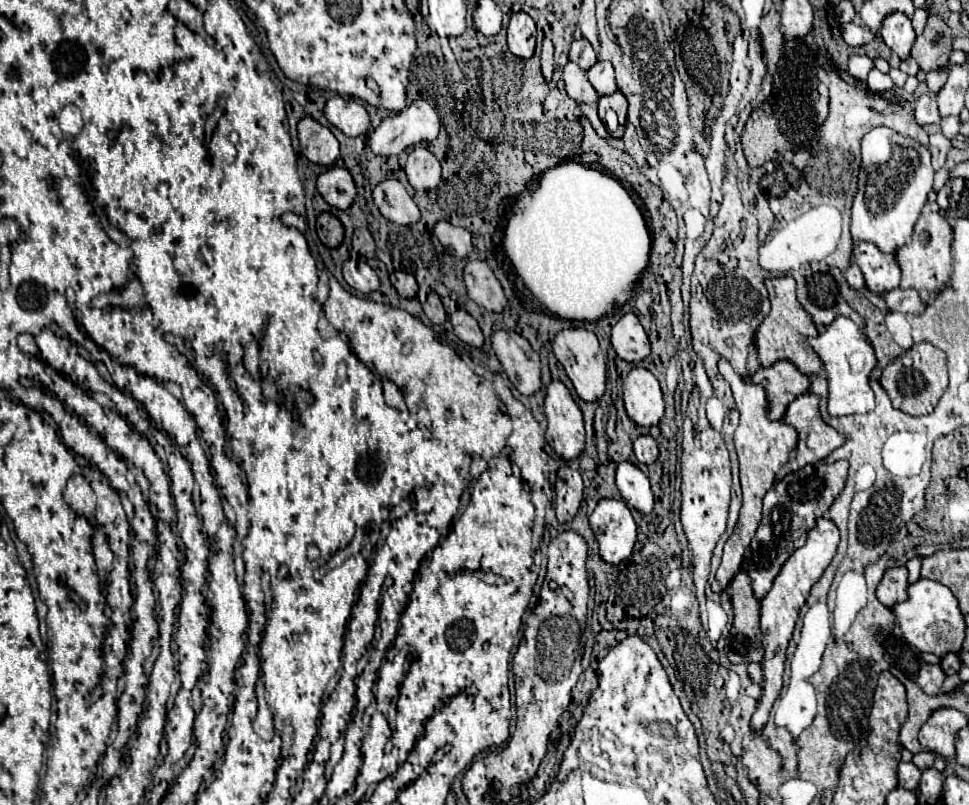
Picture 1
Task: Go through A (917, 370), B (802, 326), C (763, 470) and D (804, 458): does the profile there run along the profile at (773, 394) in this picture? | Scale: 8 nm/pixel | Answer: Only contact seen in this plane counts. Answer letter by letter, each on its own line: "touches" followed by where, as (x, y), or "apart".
A: apart
B: touches (791, 363)
C: touches (766, 399)
D: touches (790, 403)

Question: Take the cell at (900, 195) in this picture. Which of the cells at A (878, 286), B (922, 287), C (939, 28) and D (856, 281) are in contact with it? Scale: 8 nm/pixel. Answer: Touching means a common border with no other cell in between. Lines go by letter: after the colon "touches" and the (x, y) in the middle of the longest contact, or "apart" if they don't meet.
A: touches (875, 245)
B: touches (911, 232)
C: apart
D: apart

